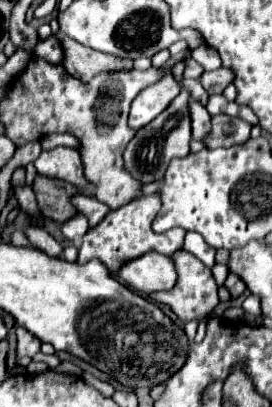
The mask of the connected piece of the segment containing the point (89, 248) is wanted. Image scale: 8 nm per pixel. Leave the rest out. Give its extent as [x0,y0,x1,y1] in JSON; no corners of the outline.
[77,192,185,274]

